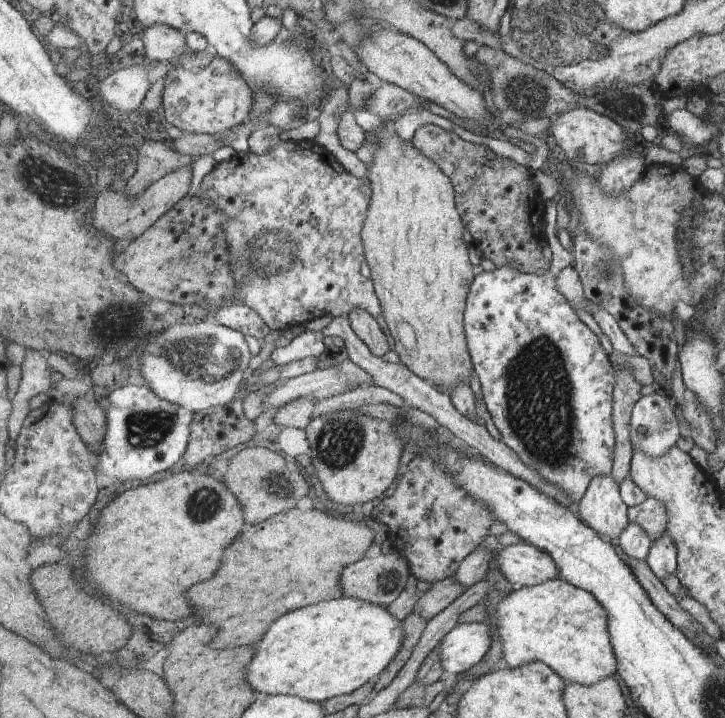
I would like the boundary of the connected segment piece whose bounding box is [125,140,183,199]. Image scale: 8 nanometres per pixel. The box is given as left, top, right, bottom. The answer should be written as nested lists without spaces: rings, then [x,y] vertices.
[[[170,141],[145,142],[135,153],[137,166],[135,173],[127,179],[125,190],[133,199],[143,195],[150,187],[169,172],[181,166],[181,156],[174,150]]]

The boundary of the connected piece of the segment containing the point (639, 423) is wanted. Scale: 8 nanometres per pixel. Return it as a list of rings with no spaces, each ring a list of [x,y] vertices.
[[[658,389],[638,401],[630,423],[634,451],[659,459],[666,456],[681,438],[681,422],[664,390]]]

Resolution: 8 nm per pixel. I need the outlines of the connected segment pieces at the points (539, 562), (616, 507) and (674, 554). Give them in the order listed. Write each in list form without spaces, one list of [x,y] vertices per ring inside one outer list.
[[[529,544],[507,546],[495,553],[494,566],[508,582],[520,587],[562,578],[550,554]]]
[[[612,474],[595,479],[577,506],[581,520],[613,543],[617,543],[630,524],[628,507]]]
[[[668,532],[652,544],[646,561],[651,571],[660,579],[669,578],[678,571],[678,549]]]

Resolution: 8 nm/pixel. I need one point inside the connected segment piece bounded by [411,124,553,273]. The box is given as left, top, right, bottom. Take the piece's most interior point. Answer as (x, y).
(501, 205)

